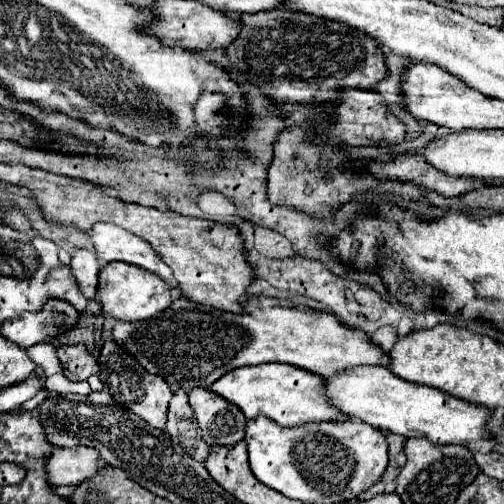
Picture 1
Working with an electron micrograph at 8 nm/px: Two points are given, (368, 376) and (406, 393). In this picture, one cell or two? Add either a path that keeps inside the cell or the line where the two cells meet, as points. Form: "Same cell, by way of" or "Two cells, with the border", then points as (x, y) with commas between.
Same cell, by way of (398, 394)

